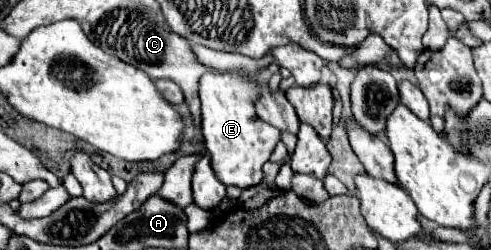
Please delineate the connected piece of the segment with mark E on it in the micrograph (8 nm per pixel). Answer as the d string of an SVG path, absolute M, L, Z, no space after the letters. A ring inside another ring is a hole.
M213 71L199 79L199 99L203 117L205 149L211 157L213 171L225 185L253 187L263 179L263 163L269 161L281 133L257 117L257 77L247 71Z

